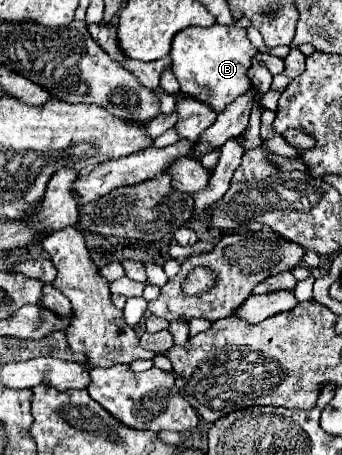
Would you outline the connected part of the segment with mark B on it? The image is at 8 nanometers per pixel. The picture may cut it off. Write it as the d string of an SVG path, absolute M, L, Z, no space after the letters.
M214 24L210 28L190 26L176 34L172 42L172 72L176 74L182 94L196 98L208 104L216 114L220 114L228 104L232 104L238 96L250 90L248 68L252 66L252 58L258 50L248 40L248 34L242 26L220 26Z

